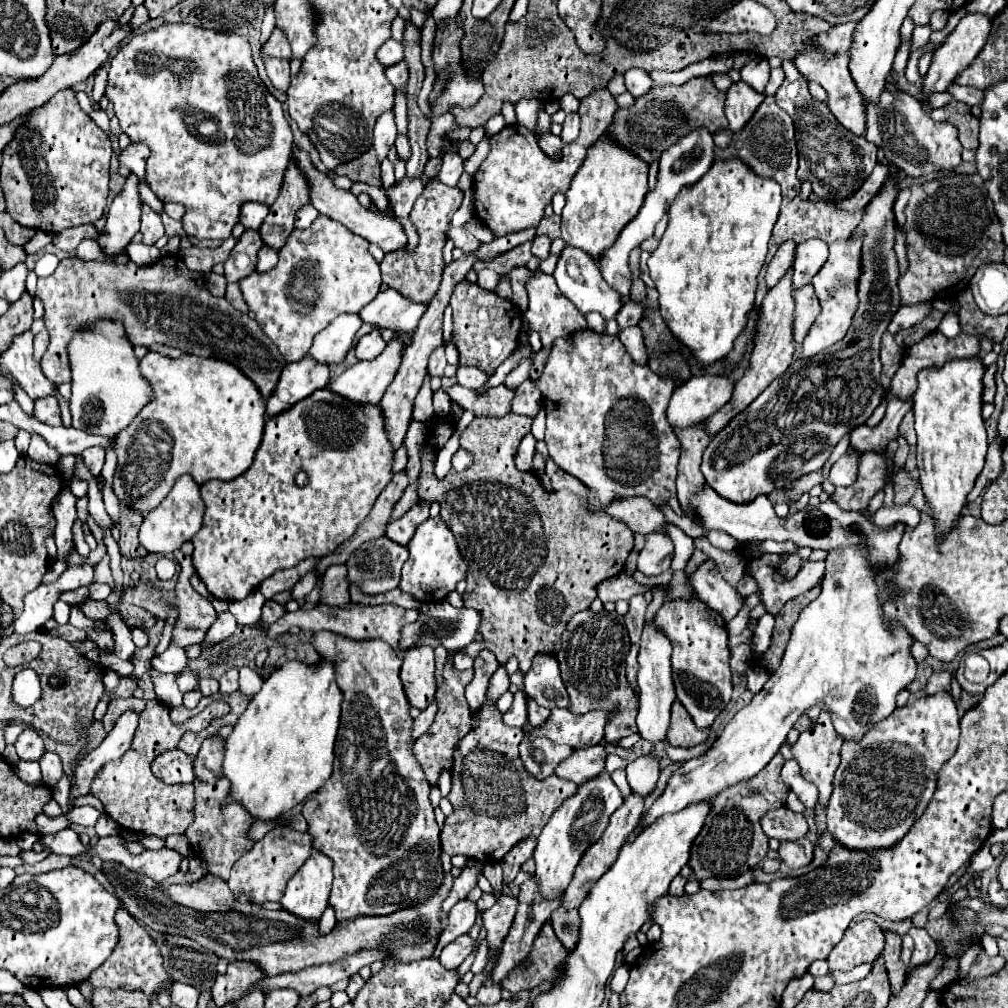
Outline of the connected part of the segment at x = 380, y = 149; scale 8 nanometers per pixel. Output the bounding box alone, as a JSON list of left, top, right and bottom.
[373,109,397,161]

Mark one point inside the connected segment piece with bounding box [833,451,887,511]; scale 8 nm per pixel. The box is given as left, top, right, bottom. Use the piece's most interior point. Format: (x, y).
(872, 475)

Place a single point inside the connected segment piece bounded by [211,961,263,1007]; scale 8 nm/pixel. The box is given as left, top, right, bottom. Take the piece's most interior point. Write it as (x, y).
(229, 988)

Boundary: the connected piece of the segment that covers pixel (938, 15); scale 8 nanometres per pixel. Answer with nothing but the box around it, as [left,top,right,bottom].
[929,11,949,31]

